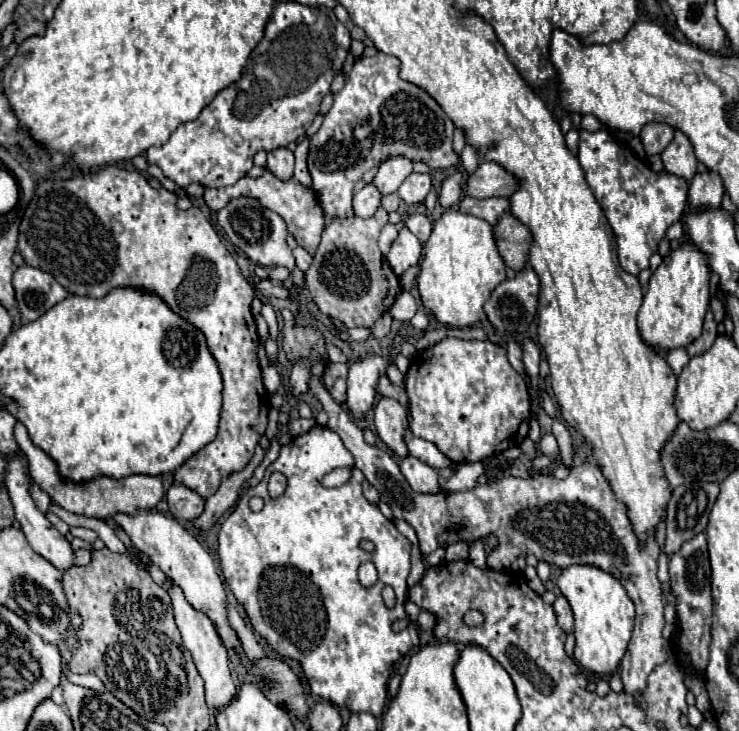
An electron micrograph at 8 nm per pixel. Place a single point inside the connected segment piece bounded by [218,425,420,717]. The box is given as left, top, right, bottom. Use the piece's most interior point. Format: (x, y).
(293, 566)

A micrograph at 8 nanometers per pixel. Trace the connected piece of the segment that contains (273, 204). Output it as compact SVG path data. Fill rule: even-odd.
M266 171L262 177L252 179L252 177L242 177L238 179L234 185L230 187L220 187L220 189L206 189L204 191L204 201L208 203L210 209L218 211L220 207L226 207L226 203L234 197L254 197L260 203L264 203L264 207L276 211L280 217L284 217L288 231L296 237L298 245L302 245L310 255L316 253L316 247L320 245L320 235L324 231L324 213L318 205L318 199L314 195L312 189L306 189L304 185L300 185L296 179L288 179L288 183L276 179L270 171Z

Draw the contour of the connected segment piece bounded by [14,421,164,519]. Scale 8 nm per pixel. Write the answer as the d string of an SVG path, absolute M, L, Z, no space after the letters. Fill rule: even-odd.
M16 421L14 437L16 437L18 445L22 447L22 451L26 453L26 457L28 457L28 463L30 463L28 469L30 469L32 479L40 485L42 491L46 491L50 495L50 499L54 503L58 503L60 507L64 507L70 513L84 515L84 517L98 517L98 519L106 519L108 515L116 515L116 513L134 515L138 509L144 509L144 511L154 509L158 505L158 501L162 499L162 495L164 495L164 487L162 487L160 477L150 477L150 475L132 475L132 477L126 477L126 479L98 477L98 479L92 479L92 481L86 481L86 483L66 481L58 475L56 463L40 447L36 447L30 441L28 431L20 421Z

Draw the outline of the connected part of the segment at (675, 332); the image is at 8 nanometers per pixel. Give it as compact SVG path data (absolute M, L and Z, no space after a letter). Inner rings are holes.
M682 243L670 251L660 267L652 273L648 291L638 311L640 335L646 343L656 347L662 355L670 349L686 347L692 339L700 337L704 315L710 307L710 267L708 255L694 243Z

